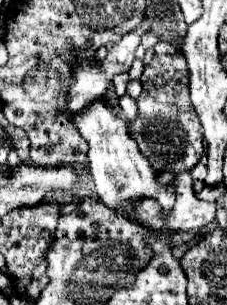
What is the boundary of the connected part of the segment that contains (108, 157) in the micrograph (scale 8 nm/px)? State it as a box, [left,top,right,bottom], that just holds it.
[75,101,173,211]

